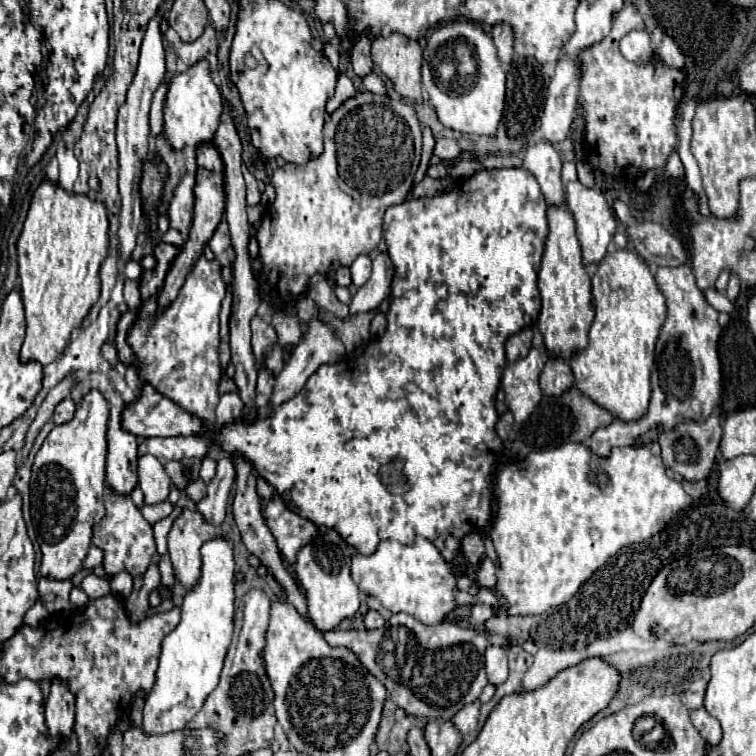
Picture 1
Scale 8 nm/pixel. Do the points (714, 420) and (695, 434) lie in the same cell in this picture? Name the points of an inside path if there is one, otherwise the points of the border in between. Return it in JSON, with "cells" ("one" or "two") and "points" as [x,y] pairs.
{"cells":"one","points":[[708,432]]}

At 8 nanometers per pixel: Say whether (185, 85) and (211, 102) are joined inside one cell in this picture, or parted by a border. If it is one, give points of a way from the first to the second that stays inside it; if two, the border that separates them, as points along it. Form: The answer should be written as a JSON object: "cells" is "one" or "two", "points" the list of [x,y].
{"cells":"one","points":[[203,111]]}

